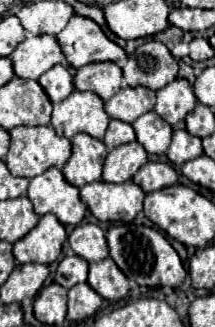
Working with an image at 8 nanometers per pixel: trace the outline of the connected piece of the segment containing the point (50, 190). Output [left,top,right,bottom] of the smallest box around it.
[27,168,85,226]

